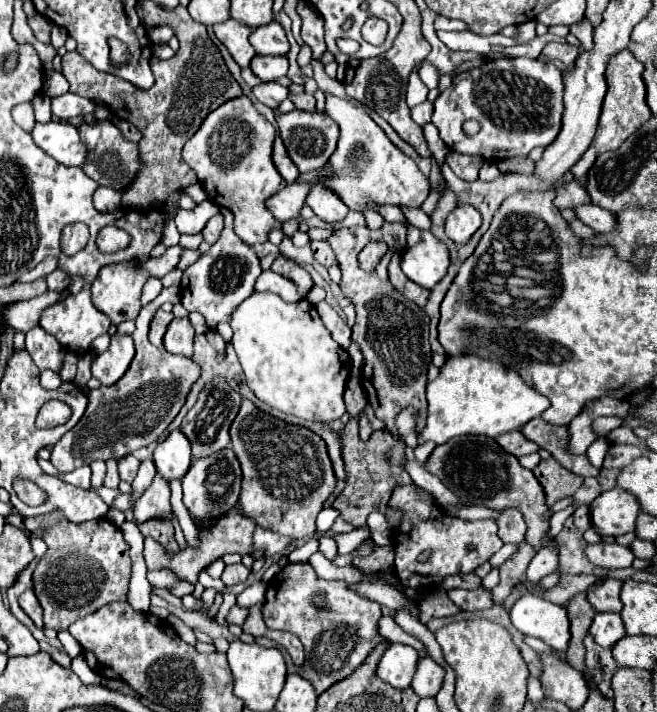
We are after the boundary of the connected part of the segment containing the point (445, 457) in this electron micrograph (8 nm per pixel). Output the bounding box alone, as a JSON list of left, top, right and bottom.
[426,436,554,552]

